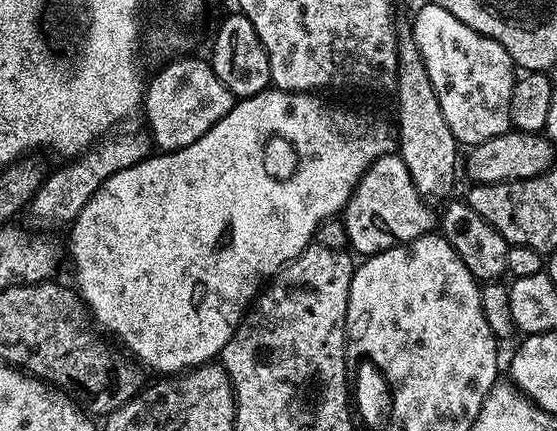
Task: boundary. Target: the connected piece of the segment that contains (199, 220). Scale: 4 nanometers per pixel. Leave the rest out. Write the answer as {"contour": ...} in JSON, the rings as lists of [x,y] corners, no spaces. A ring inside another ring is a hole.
{"contour":[[[267,89],[259,95],[238,99],[234,108],[220,117],[220,121],[216,121],[216,125],[212,125],[212,129],[208,129],[208,133],[204,133],[200,141],[192,141],[192,145],[179,151],[151,154],[136,165],[120,169],[120,173],[105,179],[88,205],[84,205],[81,215],[74,218],[68,231],[74,238],[74,248],[71,251],[69,248],[68,251],[68,259],[74,262],[73,286],[82,296],[85,310],[92,319],[107,331],[107,336],[115,335],[143,368],[151,367],[152,370],[159,371],[159,376],[169,377],[217,360],[224,345],[228,345],[232,333],[242,322],[251,301],[263,290],[263,281],[277,275],[305,247],[309,247],[321,223],[335,218],[345,208],[362,174],[382,155],[389,155],[395,150],[396,135],[391,124],[389,127],[386,123],[377,123],[354,111],[337,111],[332,104],[322,103],[322,99],[323,96],[318,93],[277,89]]]}

